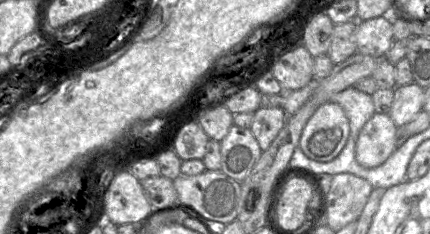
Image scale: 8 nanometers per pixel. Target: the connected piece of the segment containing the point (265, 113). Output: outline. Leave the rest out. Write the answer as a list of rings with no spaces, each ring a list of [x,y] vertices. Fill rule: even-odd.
[[[259,108],[253,117],[251,132],[262,151],[268,149],[272,141],[285,125],[288,116],[283,108]]]

